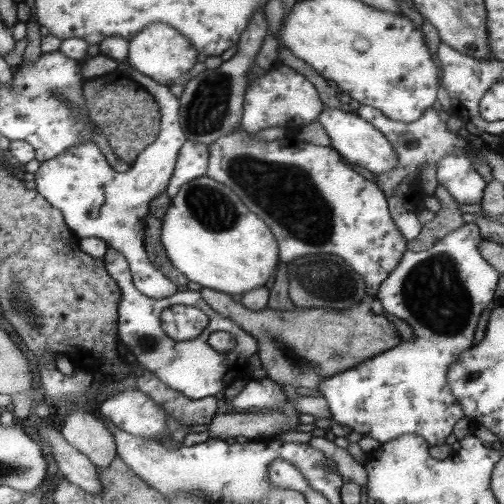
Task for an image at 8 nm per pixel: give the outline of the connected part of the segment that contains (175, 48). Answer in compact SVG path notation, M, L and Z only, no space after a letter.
M157 20L157 22L147 24L137 36L133 36L129 40L127 60L137 72L149 76L151 80L155 80L159 84L165 84L169 80L179 80L179 76L185 74L195 64L197 54L199 52L195 52L195 46L189 42L189 38L185 38L173 26Z

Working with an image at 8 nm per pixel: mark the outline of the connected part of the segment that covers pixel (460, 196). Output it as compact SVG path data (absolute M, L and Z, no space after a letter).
M451 154L437 166L437 182L451 194L457 204L479 204L485 182L481 180L465 154Z

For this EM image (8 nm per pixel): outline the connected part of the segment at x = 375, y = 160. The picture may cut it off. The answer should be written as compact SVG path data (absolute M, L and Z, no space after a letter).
M325 106L315 122L319 122L327 132L327 136L331 138L331 148L337 150L347 162L351 162L351 166L361 168L367 174L381 174L381 172L393 170L399 164L397 152L393 150L391 142L371 122L363 120L361 116Z

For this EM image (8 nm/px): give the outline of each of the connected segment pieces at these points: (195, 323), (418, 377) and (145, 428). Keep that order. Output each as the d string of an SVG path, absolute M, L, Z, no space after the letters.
M171 306L161 312L161 328L165 330L165 336L177 342L195 340L207 326L207 314L195 306Z
M463 224L461 228L443 236L431 250L405 250L401 264L389 278L385 278L375 298L381 302L385 314L401 318L411 328L411 338L407 342L401 340L401 344L393 350L377 354L375 358L361 362L351 370L335 374L333 378L325 378L325 382L317 386L317 390L323 392L327 400L333 424L349 426L355 438L369 436L379 444L403 434L417 434L425 438L429 446L439 446L445 442L453 424L465 416L455 394L449 392L449 366L473 344L477 318L487 308L487 304L491 304L493 292L497 288L497 270L493 270L481 256L481 242L483 238L479 236L477 226Z
M135 388L121 390L111 398L107 396L105 390L105 402L99 406L99 410L115 426L133 436L161 440L165 434L169 434L169 430L163 424L167 416L165 410L157 402L153 402L147 394Z

